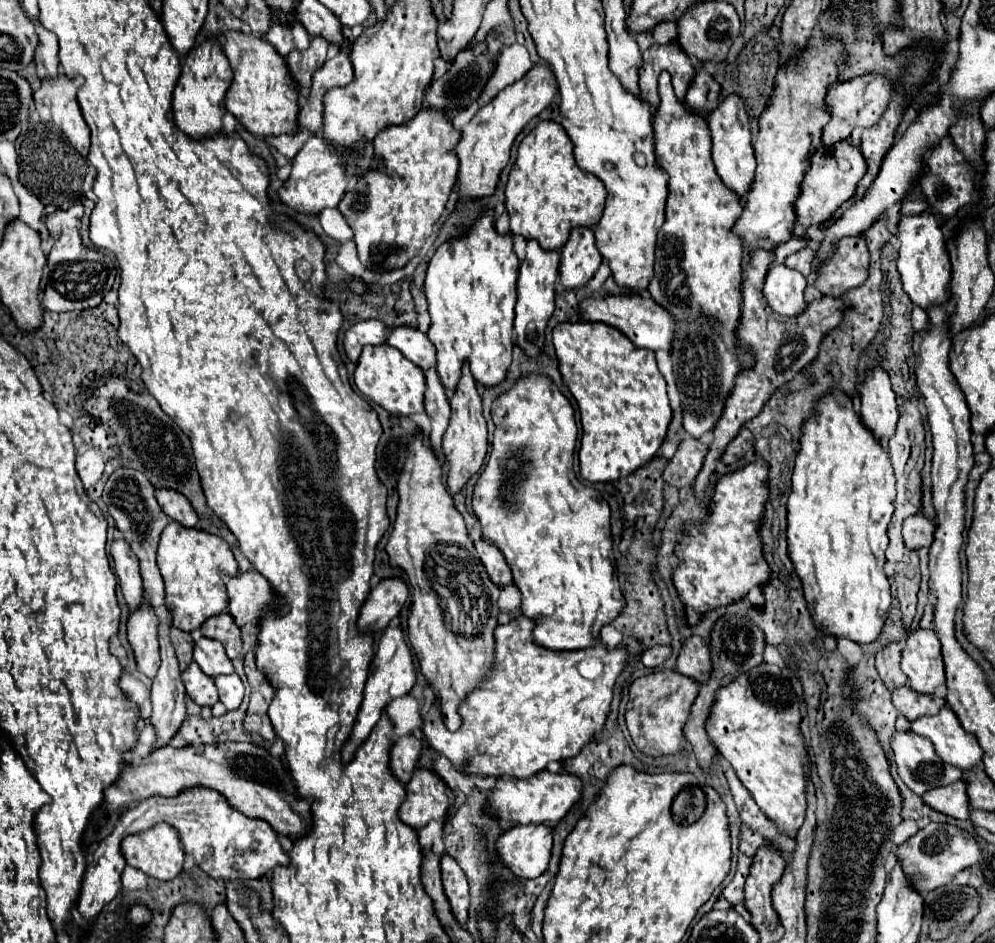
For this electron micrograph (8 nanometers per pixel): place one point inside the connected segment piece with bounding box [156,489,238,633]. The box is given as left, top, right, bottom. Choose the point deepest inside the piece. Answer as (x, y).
(192, 563)

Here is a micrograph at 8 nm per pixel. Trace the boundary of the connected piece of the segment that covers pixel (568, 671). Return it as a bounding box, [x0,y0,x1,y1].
[422,617,628,779]

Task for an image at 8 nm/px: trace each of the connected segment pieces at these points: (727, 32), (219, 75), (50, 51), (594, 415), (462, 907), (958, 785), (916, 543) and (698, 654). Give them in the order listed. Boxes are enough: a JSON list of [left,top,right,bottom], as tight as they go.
[[678,1,740,63],[174,41,232,139],[30,17,58,79],[552,323,672,483],[440,855,470,925],[922,779,969,821],[904,513,936,549],[676,635,710,683]]

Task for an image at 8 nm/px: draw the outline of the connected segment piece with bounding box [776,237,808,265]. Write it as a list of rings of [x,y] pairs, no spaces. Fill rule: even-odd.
[[[792,237],[790,241],[786,241],[786,243],[782,243],[782,245],[778,247],[778,251],[776,251],[776,263],[778,263],[778,265],[784,265],[784,261],[786,261],[788,255],[796,253],[798,249],[802,249],[802,247],[806,247],[806,245],[808,245],[806,241]]]

